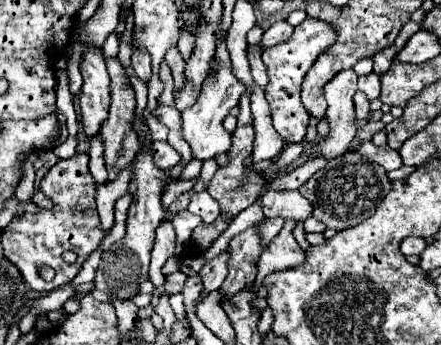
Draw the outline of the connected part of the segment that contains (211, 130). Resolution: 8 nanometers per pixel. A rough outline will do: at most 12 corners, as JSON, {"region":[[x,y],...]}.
{"region":[[226,38],[218,42],[216,74],[182,112],[182,138],[192,158],[228,152],[222,120],[244,86],[234,78]]}

